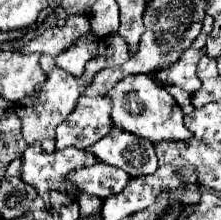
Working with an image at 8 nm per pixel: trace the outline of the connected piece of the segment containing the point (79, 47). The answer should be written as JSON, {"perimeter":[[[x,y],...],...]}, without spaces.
{"perimeter":[[[91,31],[85,33],[85,35],[81,35],[67,51],[63,51],[63,55],[59,55],[59,57],[55,59],[57,65],[59,65],[61,69],[65,69],[67,73],[75,75],[75,77],[83,75],[83,69],[85,69],[87,61],[89,61],[89,59],[95,55],[95,51],[99,49],[99,41],[101,41],[101,37],[93,35]]]}

